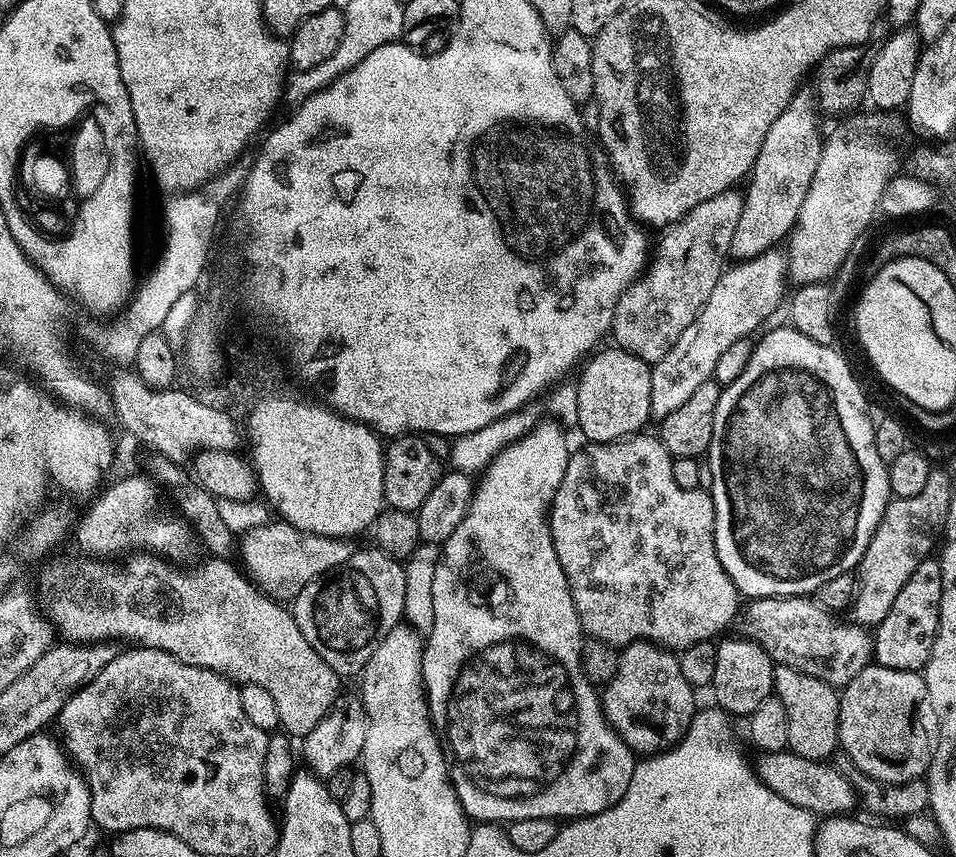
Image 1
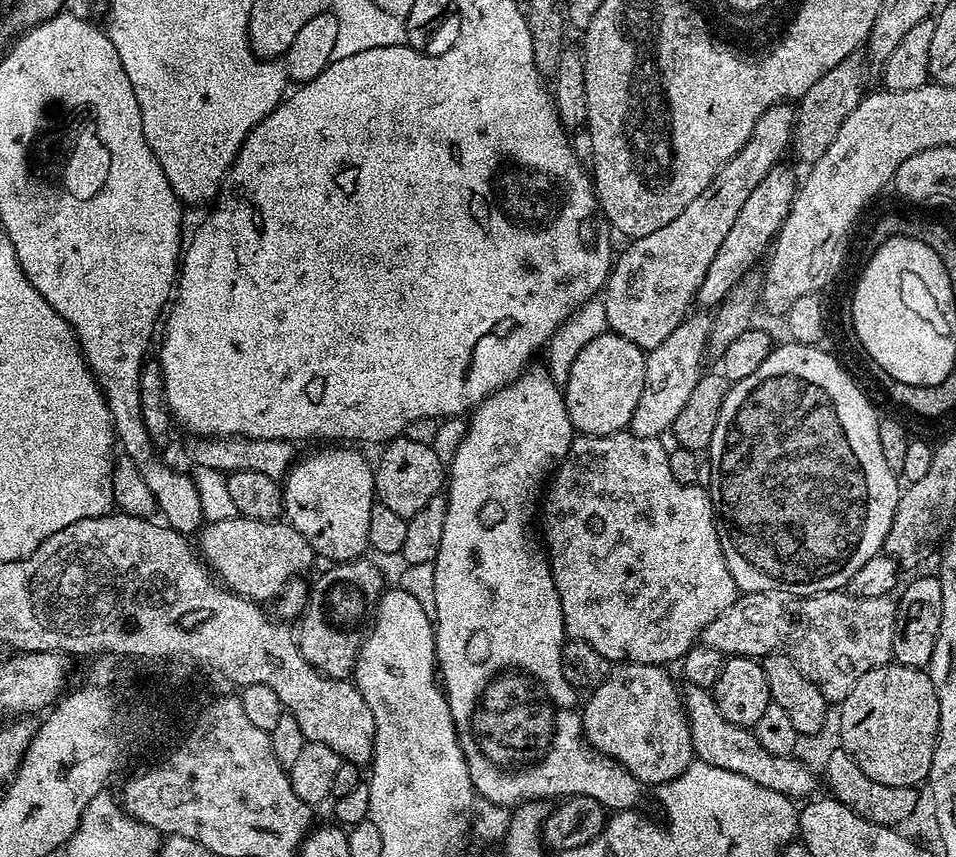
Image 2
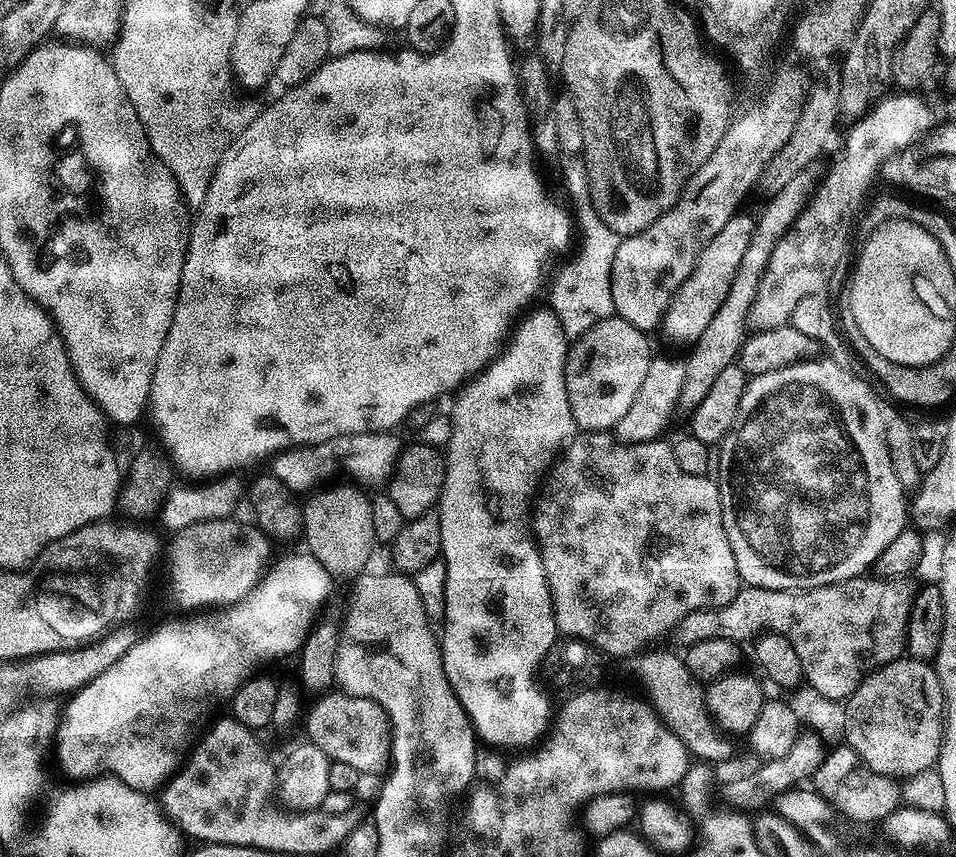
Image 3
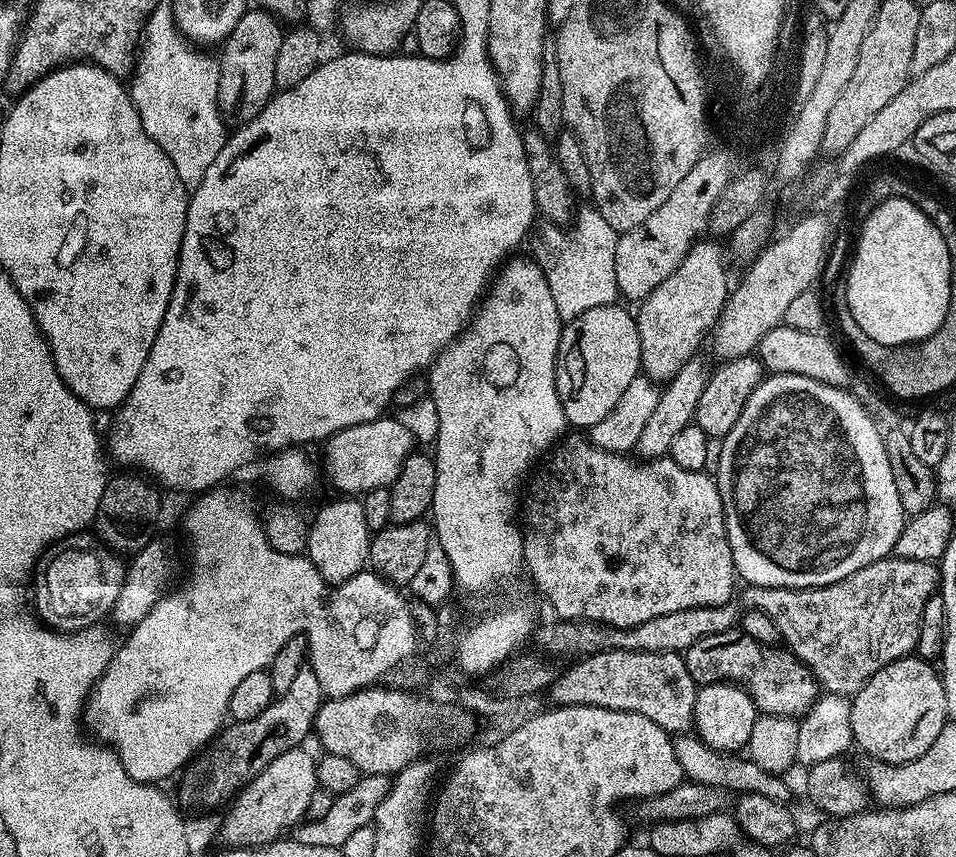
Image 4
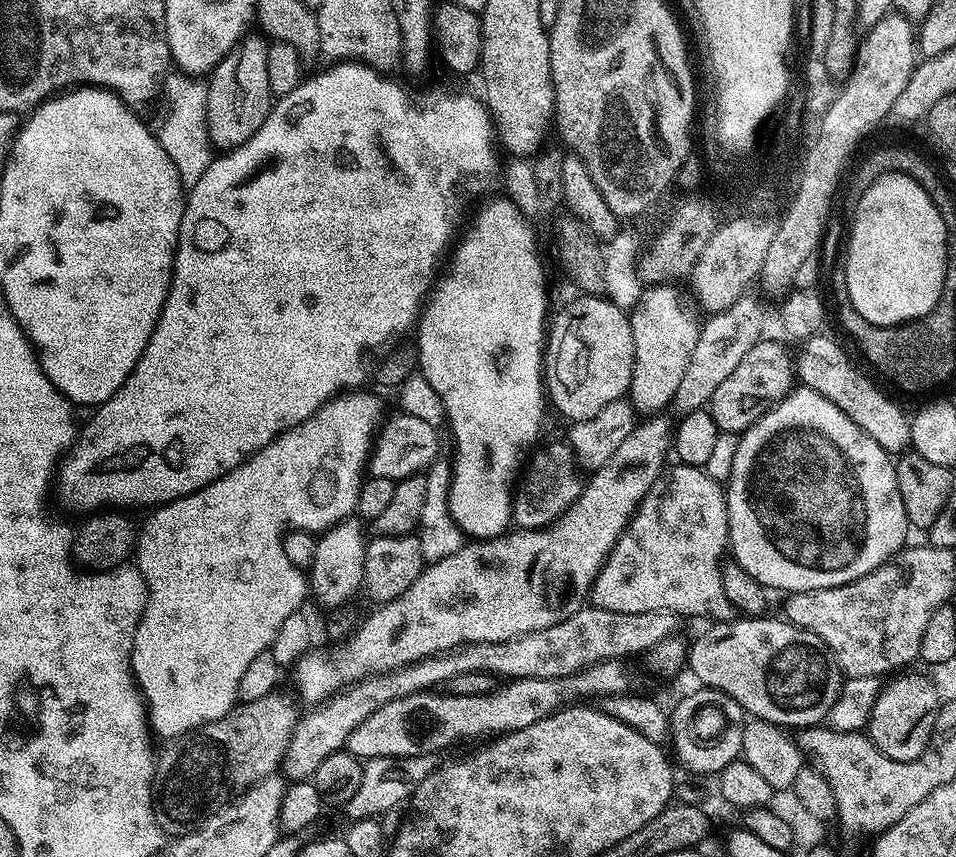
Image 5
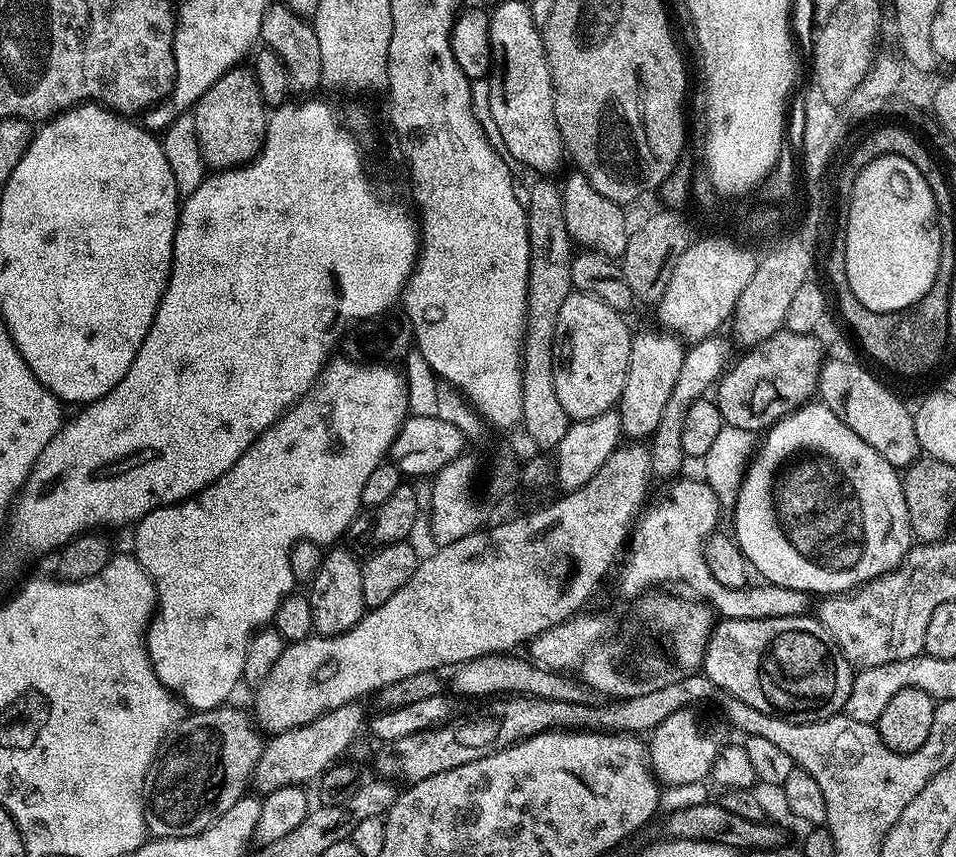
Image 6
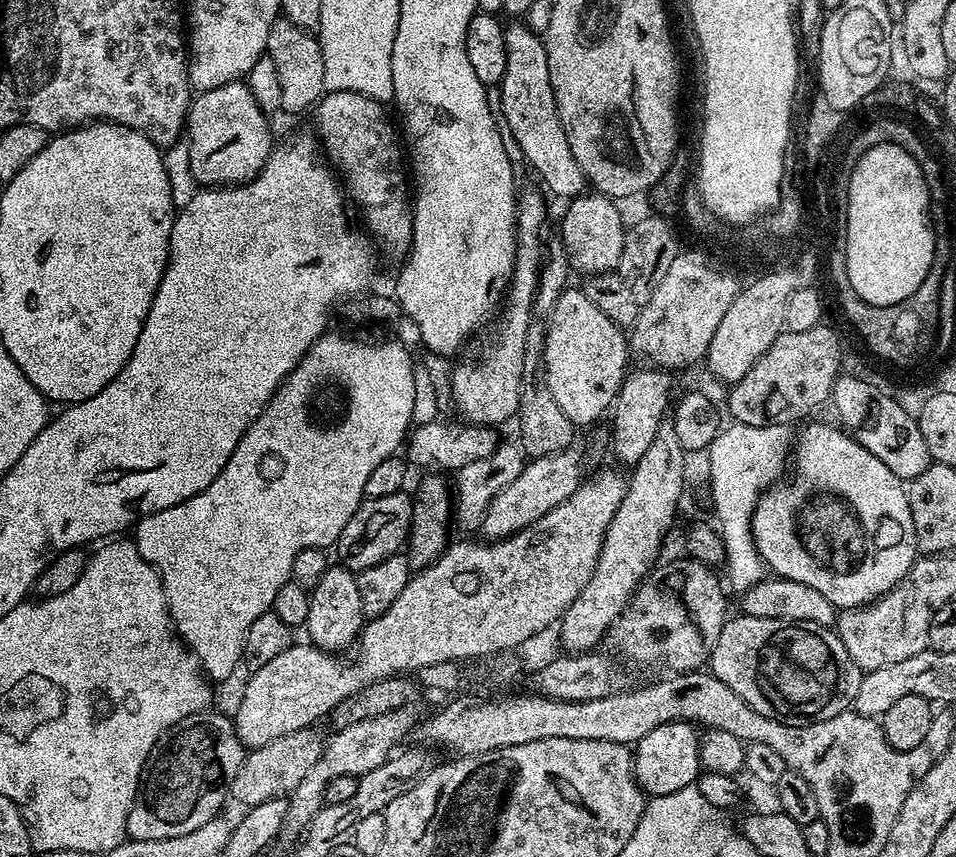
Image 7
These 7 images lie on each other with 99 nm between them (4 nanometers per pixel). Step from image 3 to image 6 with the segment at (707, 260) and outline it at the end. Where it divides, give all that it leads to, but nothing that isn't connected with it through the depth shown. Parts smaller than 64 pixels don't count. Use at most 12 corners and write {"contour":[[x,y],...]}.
{"contour":[[637,331],[618,411],[636,442],[658,430],[685,345]]}

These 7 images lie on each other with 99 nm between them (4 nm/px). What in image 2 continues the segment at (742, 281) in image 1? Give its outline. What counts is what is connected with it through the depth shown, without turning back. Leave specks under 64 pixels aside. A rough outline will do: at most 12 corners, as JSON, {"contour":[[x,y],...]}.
{"contour":[[689,314],[645,355],[635,436],[671,429],[701,378],[712,321]]}

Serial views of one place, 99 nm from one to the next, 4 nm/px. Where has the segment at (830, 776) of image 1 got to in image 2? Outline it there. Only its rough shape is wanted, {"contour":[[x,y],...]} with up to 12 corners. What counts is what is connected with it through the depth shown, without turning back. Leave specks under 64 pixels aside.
{"contour":[[685,687],[696,760],[789,798],[815,786],[795,755],[770,754],[726,722],[709,689]]}

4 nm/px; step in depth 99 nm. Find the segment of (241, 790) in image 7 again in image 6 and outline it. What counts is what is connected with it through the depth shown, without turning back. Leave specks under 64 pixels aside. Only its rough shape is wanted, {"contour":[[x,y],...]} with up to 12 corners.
{"contour":[[361,703],[328,711],[265,743],[253,776],[267,794],[304,786],[341,757]]}

